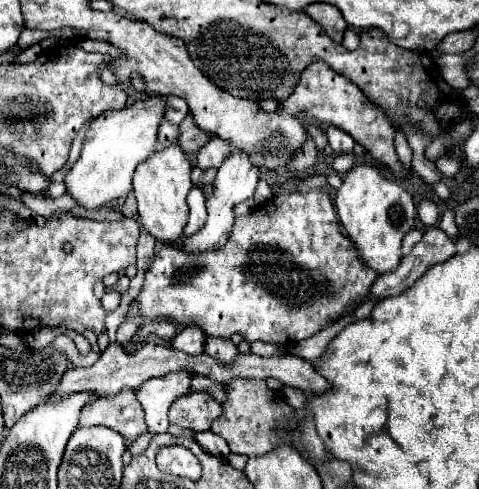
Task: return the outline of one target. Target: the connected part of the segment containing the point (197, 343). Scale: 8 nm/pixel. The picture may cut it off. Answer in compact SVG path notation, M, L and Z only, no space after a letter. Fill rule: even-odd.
M187 326L171 340L171 348L181 350L185 354L201 354L203 344L205 344L205 334L197 326Z

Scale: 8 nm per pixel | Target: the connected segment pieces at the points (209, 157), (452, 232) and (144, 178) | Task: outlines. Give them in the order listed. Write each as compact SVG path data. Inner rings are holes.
M209 140L197 154L197 166L201 170L209 170L209 168L219 168L223 164L223 160L231 154L231 148L225 140Z
M445 210L443 212L441 222L439 222L439 228L445 230L451 238L457 238L457 226L455 226L455 214L453 214L453 210Z
M177 144L163 148L161 152L155 152L145 160L143 164L137 166L137 172L133 176L133 192L137 196L137 216L139 216L139 226L149 232L157 242L161 244L175 244L183 228L187 224L187 194L193 188L191 184L191 164L187 156L183 154Z

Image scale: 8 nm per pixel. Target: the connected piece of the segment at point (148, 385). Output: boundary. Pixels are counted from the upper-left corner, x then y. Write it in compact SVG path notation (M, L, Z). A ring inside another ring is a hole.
M169 372L161 378L147 380L135 390L137 400L145 410L145 422L151 434L167 432L167 410L181 394L185 396L189 392L191 378L191 372Z

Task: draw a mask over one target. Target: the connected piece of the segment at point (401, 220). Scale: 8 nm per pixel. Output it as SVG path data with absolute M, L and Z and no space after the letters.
M357 166L343 178L343 186L336 193L335 208L345 234L359 252L359 260L377 274L393 272L403 258L403 236L415 226L417 210L411 194L381 170L373 166Z

